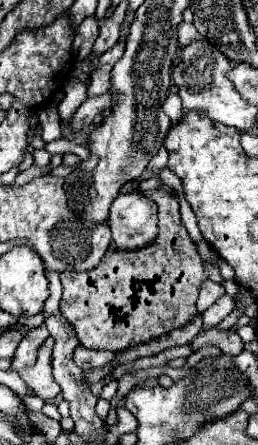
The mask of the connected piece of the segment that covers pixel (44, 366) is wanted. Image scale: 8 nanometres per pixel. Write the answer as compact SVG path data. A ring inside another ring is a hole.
M49 336L43 346L39 348L39 358L35 362L35 366L21 370L21 378L25 380L25 384L33 390L35 396L39 396L45 402L51 402L59 396L59 384L55 380L51 380L51 350L53 350L55 338Z

